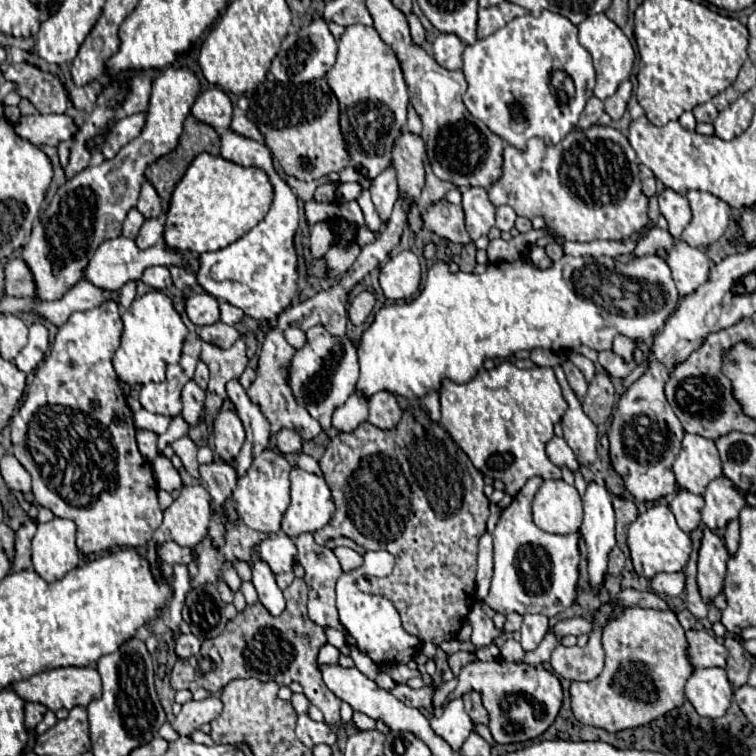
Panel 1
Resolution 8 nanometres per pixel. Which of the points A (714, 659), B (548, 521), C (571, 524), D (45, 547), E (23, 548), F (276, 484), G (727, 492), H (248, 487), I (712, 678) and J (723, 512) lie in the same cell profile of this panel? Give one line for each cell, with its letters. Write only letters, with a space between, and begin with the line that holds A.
A
B C
D
E
F H
G J
I

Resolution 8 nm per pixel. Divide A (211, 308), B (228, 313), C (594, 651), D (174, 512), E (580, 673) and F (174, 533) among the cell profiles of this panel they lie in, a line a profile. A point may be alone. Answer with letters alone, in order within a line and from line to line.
A
B
C E
D F

